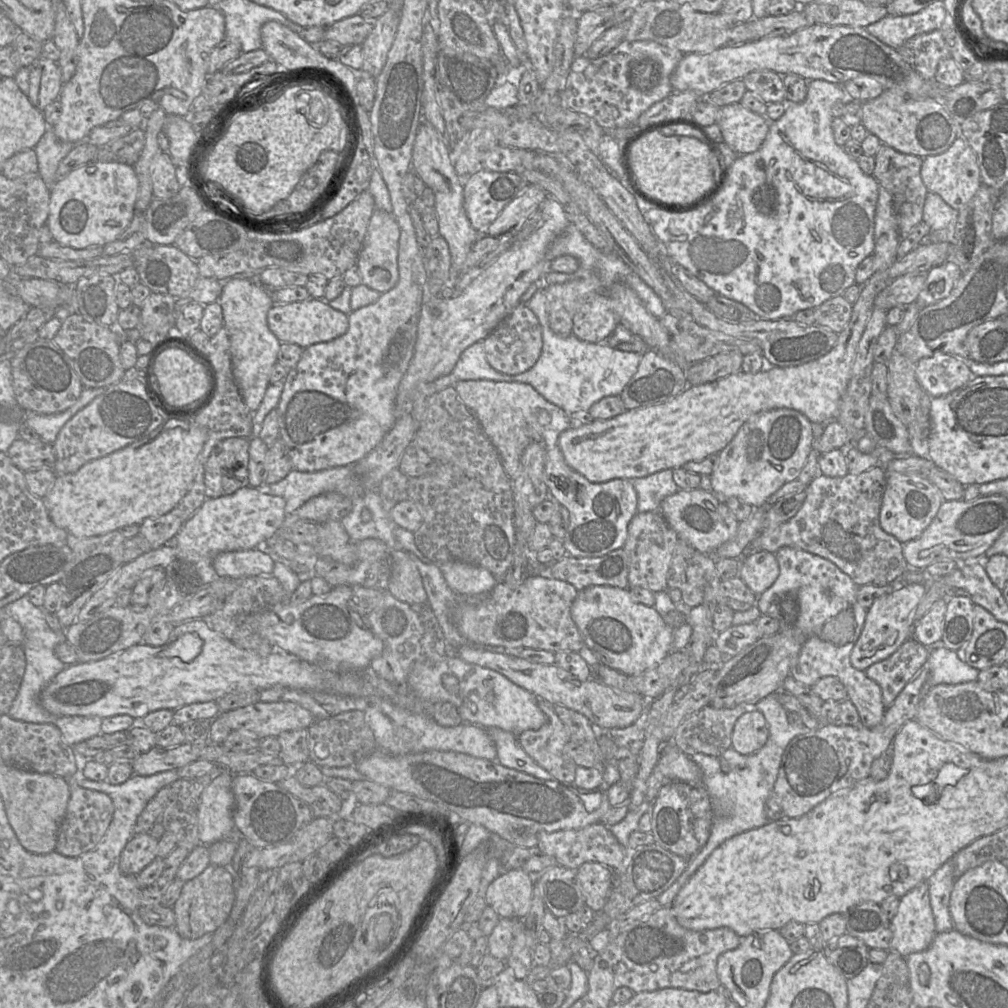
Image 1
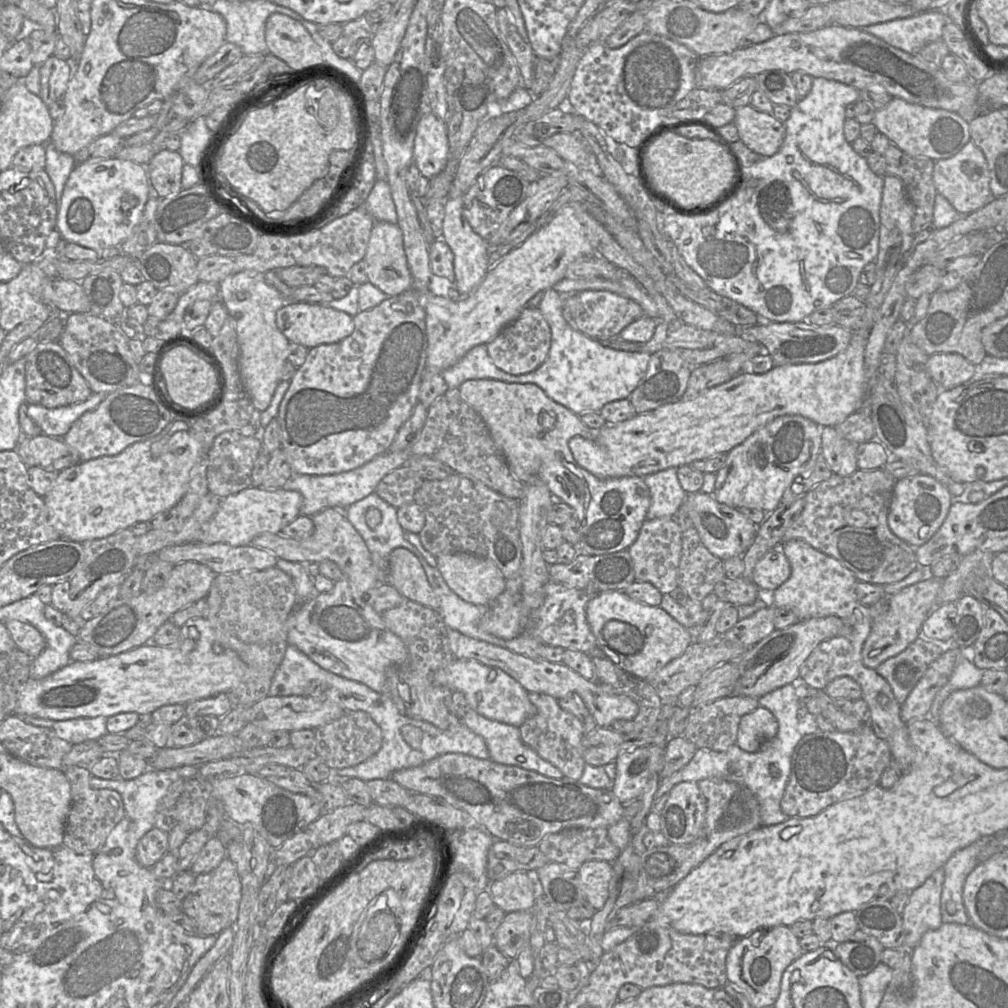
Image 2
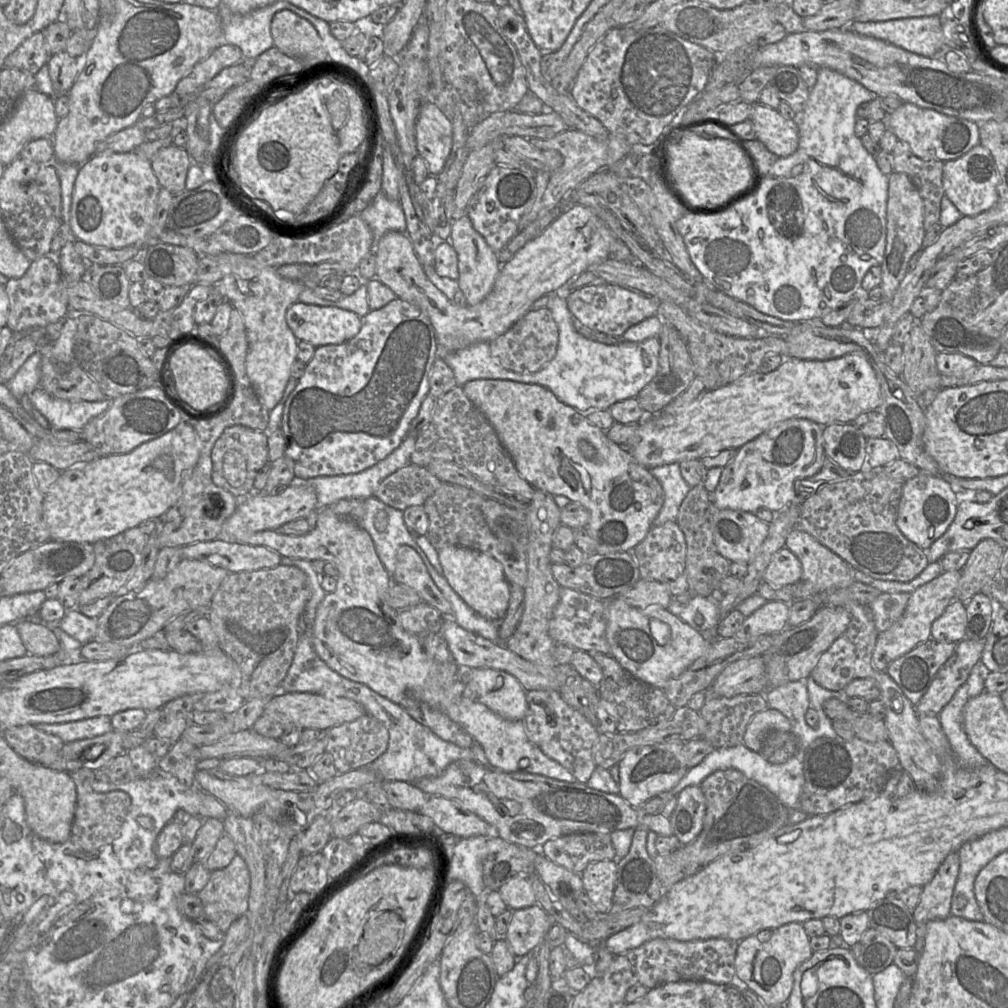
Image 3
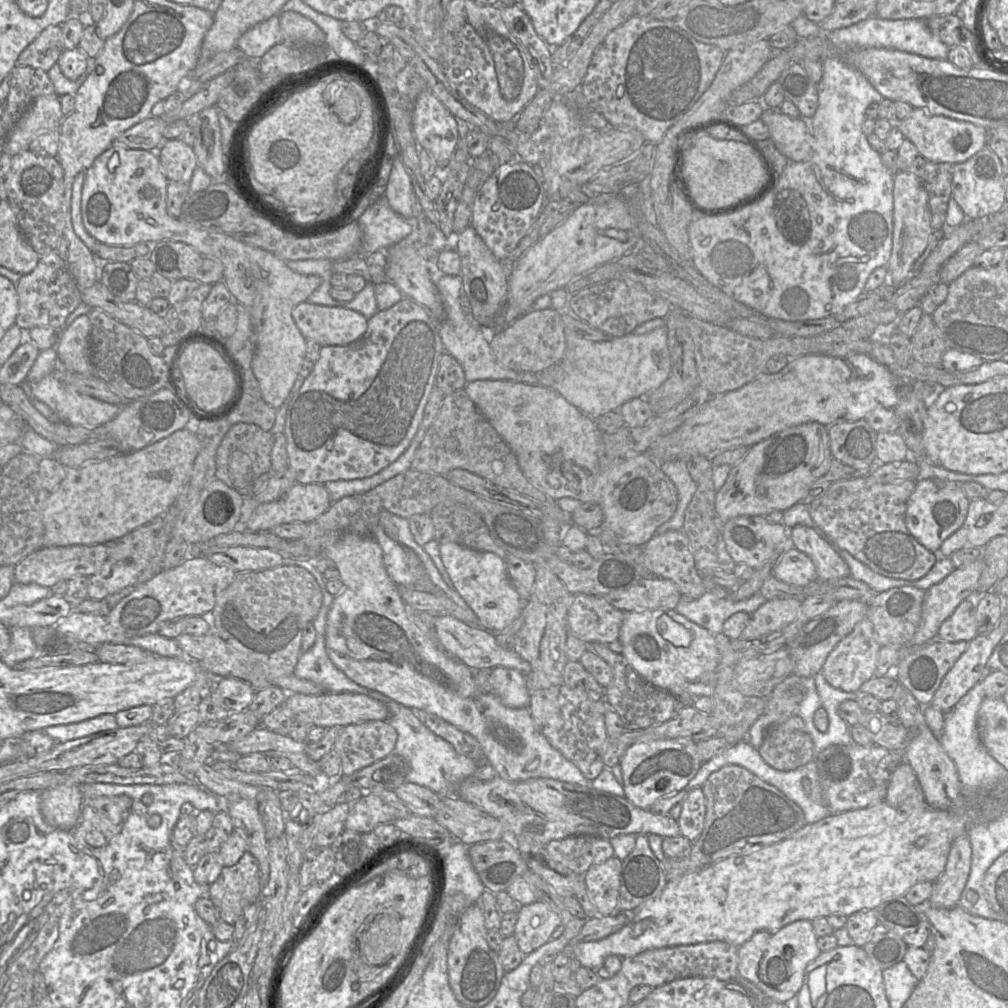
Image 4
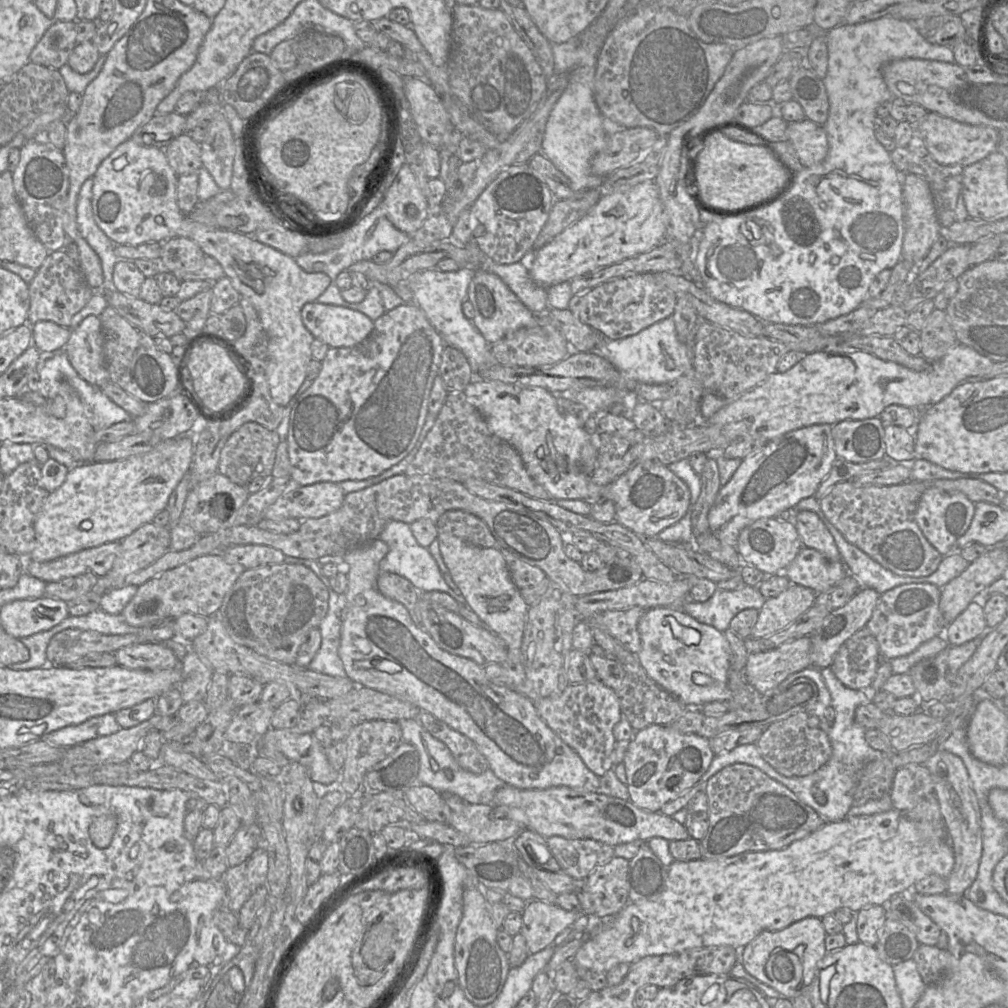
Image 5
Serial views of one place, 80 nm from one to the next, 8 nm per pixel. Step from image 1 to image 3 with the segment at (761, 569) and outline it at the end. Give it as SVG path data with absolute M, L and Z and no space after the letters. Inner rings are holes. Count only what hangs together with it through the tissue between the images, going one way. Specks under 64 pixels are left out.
M784 547L772 556L764 572L763 582L782 587L800 582L801 577L801 562L792 551Z

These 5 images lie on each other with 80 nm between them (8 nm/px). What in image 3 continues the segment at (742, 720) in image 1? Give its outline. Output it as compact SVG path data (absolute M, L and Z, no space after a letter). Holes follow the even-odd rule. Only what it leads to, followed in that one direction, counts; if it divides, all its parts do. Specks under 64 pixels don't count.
M768 708L755 714L745 730L743 744L754 752L759 752L763 741L771 731L791 731L789 719L781 712Z

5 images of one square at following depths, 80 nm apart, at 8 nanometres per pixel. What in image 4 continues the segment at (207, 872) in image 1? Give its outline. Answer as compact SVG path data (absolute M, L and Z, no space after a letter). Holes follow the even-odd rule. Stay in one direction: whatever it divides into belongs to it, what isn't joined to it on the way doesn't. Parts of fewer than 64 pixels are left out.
M247 851L235 865L224 867L208 888L208 897L218 909L221 920L231 925L245 907L260 901L261 896L258 861Z

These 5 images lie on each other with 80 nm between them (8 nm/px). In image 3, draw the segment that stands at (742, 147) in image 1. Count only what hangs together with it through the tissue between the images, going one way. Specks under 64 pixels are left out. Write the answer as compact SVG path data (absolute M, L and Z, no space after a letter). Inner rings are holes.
M754 103L750 120L756 130L756 139L773 154L787 157L797 150L799 130L794 119L786 119L777 109Z

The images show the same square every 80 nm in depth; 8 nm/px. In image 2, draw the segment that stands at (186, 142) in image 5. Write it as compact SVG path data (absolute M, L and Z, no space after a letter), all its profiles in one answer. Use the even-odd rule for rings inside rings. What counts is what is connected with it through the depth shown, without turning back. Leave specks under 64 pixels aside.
M162 149L153 156L147 167L152 191L164 198L182 190L181 178L184 166L183 158L178 151Z

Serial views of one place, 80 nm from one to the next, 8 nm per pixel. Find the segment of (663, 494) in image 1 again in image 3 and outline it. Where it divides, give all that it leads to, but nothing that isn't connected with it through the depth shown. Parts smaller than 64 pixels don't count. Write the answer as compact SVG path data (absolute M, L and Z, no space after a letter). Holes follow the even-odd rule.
M672 463L650 469L664 491L664 502L653 526L660 526L668 521L677 521L679 508L691 487L683 479L679 463Z

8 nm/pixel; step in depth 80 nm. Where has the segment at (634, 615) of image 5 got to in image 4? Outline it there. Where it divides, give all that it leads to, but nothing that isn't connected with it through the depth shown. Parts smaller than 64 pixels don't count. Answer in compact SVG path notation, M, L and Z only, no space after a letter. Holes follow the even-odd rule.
M577 594L568 611L569 633L588 643L590 648L601 643L621 652L619 632L624 615L603 596Z

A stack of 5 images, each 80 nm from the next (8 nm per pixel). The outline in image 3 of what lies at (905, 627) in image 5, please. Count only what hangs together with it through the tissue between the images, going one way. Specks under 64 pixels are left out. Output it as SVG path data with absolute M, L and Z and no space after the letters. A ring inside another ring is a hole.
M880 593L868 607L878 632L890 628L903 615L910 593Z

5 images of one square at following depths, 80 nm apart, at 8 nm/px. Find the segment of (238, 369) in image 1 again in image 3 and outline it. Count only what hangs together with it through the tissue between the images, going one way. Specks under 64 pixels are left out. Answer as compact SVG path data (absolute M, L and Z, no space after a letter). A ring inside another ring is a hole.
M165 227L159 236L159 243L187 247L192 249L199 256L211 256L218 261L221 266L222 279L214 286L218 286L219 289L223 291L226 301L242 314L249 344L246 356L247 376L259 402L269 411L272 410L280 402L285 387L291 378L291 367L297 360L299 340L295 337L286 322L286 311L292 304L298 301L306 285L299 280L283 278L276 272L277 267L261 266L252 255L218 251L206 238L179 234Z

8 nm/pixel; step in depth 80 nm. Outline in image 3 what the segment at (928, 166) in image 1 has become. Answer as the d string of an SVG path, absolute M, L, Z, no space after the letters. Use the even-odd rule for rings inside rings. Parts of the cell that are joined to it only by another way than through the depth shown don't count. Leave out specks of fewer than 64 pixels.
M978 144L963 156L944 162L943 188L945 196L963 216L976 216L1000 201L997 186L1000 176L990 151Z

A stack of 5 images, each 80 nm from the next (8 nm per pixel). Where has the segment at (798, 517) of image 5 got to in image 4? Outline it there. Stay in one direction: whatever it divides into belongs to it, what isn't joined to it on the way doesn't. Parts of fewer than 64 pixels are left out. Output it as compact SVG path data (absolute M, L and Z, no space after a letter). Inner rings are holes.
M798 525L790 530L792 545L814 563L818 580L827 581L850 576L850 571L831 542L817 529Z

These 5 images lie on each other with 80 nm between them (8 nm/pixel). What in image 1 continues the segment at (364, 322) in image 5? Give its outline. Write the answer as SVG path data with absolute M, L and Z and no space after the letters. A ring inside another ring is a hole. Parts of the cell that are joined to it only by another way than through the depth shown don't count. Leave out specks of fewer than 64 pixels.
M310 298L288 304L275 304L268 311L267 323L281 343L296 344L305 349L313 344L343 336L349 328L348 315L330 307L324 299Z

